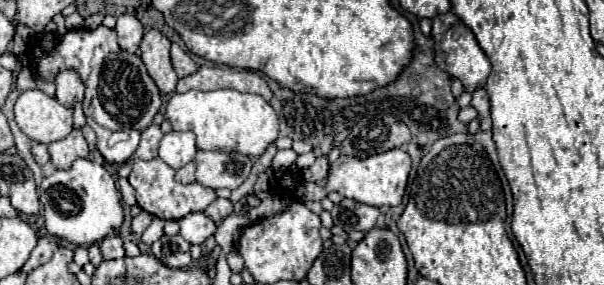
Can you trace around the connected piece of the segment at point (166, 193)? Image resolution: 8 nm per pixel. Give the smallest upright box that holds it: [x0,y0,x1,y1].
[129,158,217,220]

